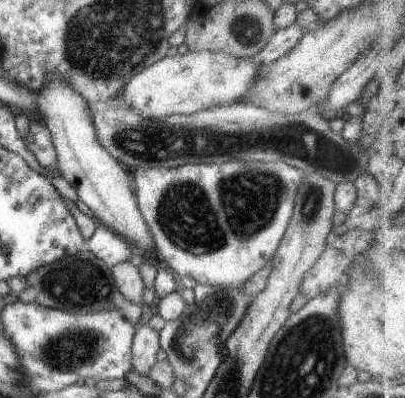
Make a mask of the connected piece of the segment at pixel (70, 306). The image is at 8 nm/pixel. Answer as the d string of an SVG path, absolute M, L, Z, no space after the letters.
M81 250L73 256L65 256L51 264L39 266L25 277L27 289L17 295L24 304L36 303L48 308L87 313L118 309L123 319L134 327L138 326L140 305L123 297L114 282L110 268L92 253Z

